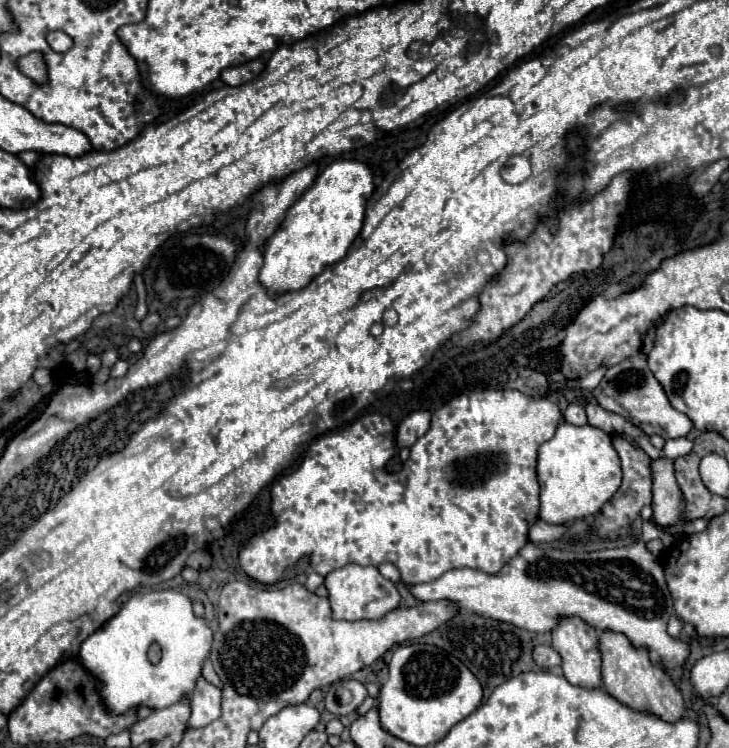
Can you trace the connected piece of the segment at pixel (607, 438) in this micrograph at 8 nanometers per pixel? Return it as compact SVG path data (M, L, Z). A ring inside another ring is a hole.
M567 421L559 423L553 439L545 441L537 453L537 479L541 485L541 511L539 517L547 523L571 523L573 519L583 519L595 515L607 499L621 485L621 461L611 443L611 435L593 425L571 425Z

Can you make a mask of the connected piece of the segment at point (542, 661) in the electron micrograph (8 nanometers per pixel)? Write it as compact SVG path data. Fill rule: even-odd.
M537 645L537 647L533 649L533 659L535 659L535 663L537 663L541 669L553 669L553 667L561 665L559 653L557 653L553 647L549 647L549 645Z

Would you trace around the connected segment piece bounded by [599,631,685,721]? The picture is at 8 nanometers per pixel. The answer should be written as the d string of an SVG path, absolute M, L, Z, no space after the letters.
M601 631L599 653L601 653L603 689L609 695L619 699L621 703L627 703L629 707L635 707L637 711L655 713L665 721L677 721L685 715L685 701L681 697L681 691L661 665L651 663L647 647L633 647L623 633Z

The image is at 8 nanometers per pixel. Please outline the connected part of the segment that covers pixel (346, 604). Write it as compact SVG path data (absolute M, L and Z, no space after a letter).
M347 563L341 569L331 571L325 577L325 585L329 589L329 601L335 619L381 619L387 611L393 611L399 605L397 585L385 579L377 567L363 567L357 563Z

